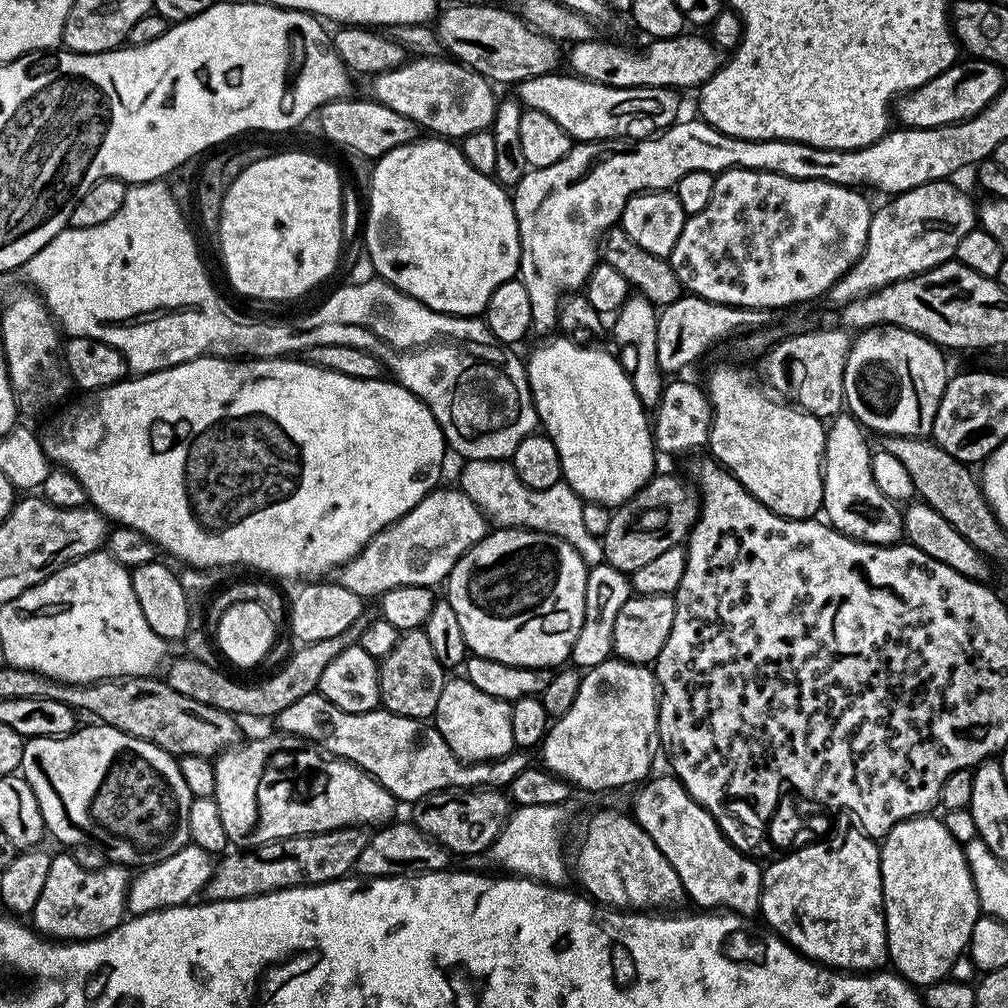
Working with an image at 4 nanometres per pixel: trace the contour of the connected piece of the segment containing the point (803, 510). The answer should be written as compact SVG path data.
M740 368L714 369L706 391L712 404L712 429L707 443L707 447L712 448L711 459L727 468L752 497L780 516L788 520L813 519L824 507L825 421L791 403L781 402L771 395L763 396Z

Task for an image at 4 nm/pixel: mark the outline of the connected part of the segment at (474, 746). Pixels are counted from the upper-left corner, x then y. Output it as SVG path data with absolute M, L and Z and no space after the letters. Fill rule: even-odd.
M466 678L445 679L442 695L438 698L434 727L442 734L446 746L465 764L487 764L489 760L500 760L516 748L514 733L510 726L512 705L507 700L490 698L478 686Z

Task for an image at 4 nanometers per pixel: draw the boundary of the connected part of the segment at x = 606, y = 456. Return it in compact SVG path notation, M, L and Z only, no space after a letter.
M572 338L561 339L544 342L549 344L534 349L532 357L526 360L528 385L539 423L558 450L563 483L572 487L582 501L609 506L625 504L648 485L657 471L658 449L649 413L635 393L631 375L610 353L587 348L587 343Z

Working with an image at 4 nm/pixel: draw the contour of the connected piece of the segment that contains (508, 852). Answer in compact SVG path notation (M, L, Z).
M555 804L554 806L519 806L509 815L508 821L504 824L504 828L498 834L498 838L491 846L488 847L486 853L486 859L493 864L494 867L500 868L496 870L503 870L505 873L514 876L523 876L526 880L539 880L542 884L551 884L553 886L560 886L565 883L564 879L569 879L570 876L570 864L564 861L564 840L560 837L560 827L564 824L564 811L565 809L561 805Z

